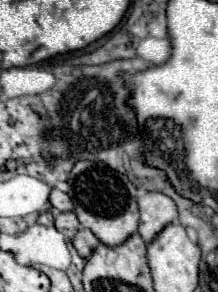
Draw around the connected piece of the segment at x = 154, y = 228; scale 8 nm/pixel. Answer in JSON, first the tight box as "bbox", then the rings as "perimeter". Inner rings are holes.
{"bbox":[138,193,178,245],"perimeter":[[[144,193],[138,199],[140,209],[140,227],[138,233],[142,235],[144,243],[148,245],[166,225],[174,223],[178,217],[176,205],[170,197],[162,193]]]}

